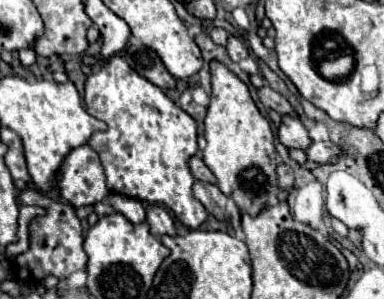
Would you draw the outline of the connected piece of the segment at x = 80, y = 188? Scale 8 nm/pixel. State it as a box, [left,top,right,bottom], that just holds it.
[57,144,109,208]

